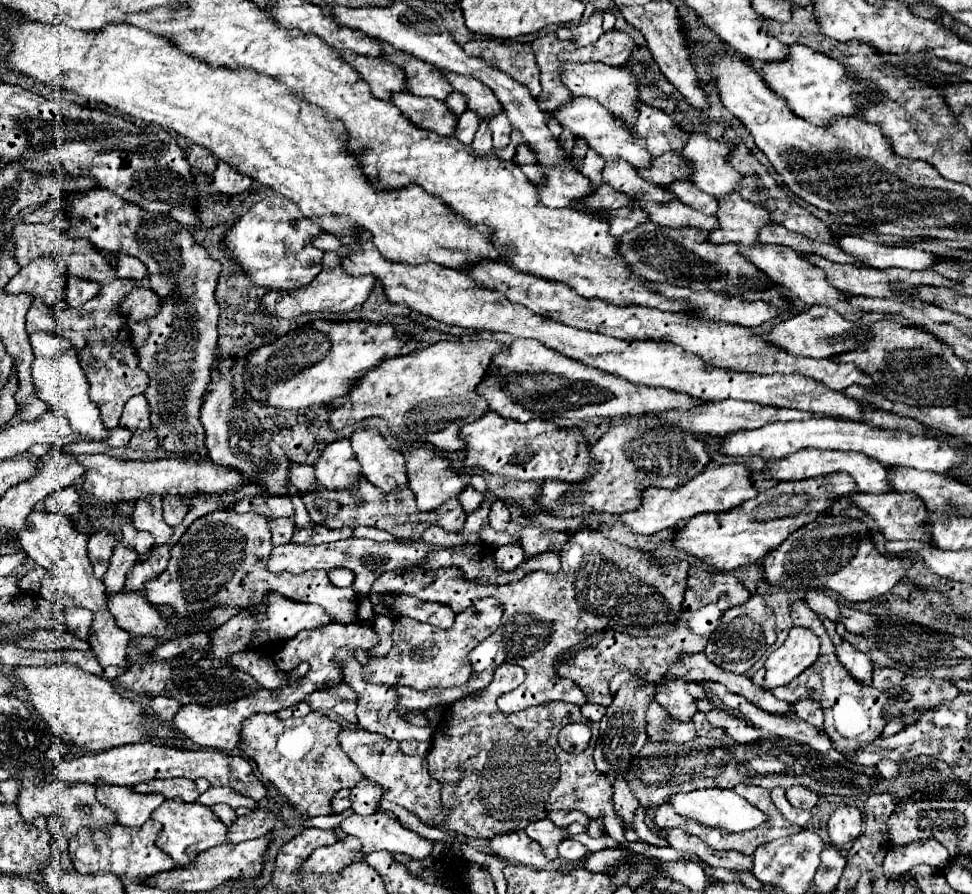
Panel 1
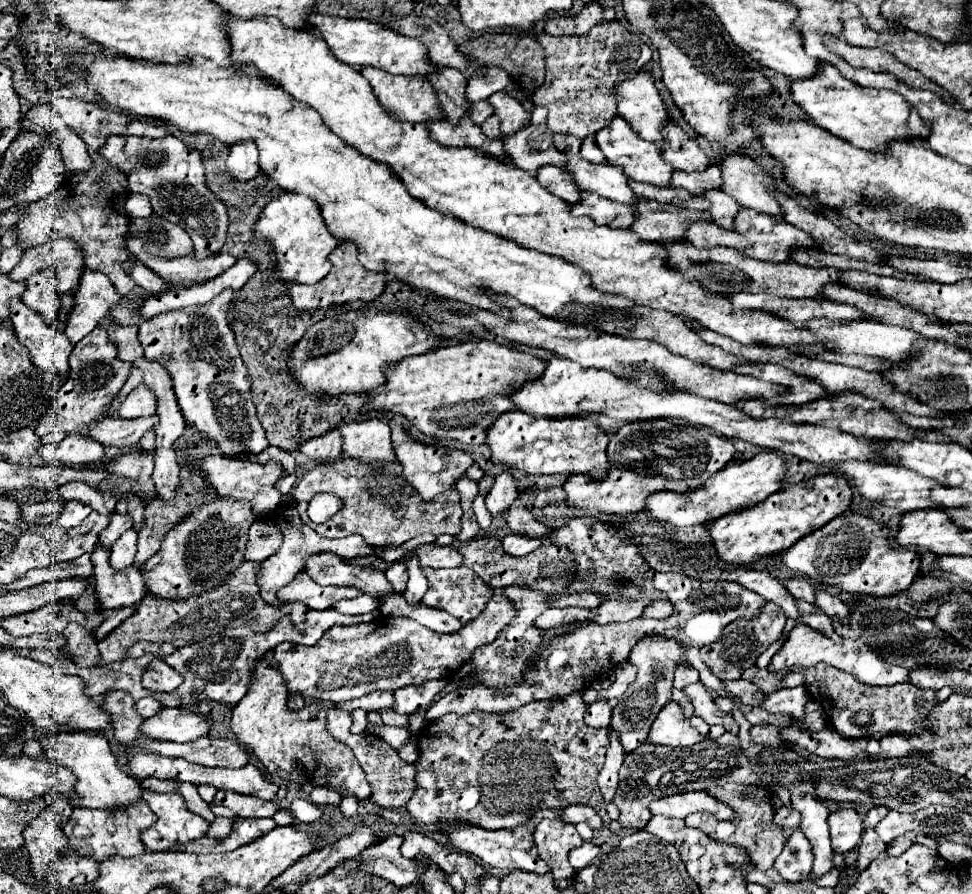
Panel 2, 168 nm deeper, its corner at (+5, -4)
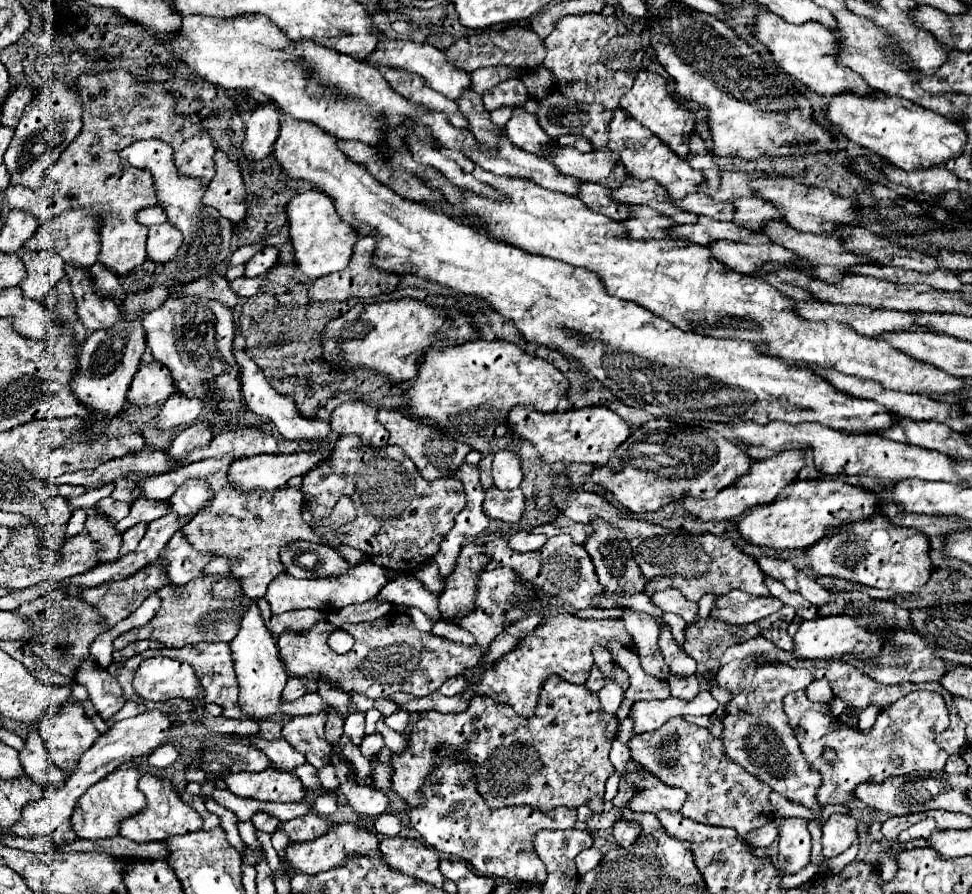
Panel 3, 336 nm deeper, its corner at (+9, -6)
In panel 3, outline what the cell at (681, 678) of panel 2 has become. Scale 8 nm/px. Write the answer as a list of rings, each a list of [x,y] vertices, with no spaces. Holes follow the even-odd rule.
[[[663,624],[663,628],[661,628],[659,648],[661,648],[661,654],[663,654],[671,674],[681,676],[681,678],[689,678],[689,676],[693,676],[697,672],[695,670],[695,660],[691,656],[687,656],[683,652],[683,648],[675,642],[675,638],[671,636],[667,624]]]

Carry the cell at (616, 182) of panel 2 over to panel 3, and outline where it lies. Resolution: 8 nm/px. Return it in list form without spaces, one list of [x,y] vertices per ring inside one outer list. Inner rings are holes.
[[[625,178],[615,190],[611,190],[611,198],[621,202],[621,204],[641,204],[641,206],[651,206],[657,212],[673,218],[677,224],[693,224],[697,222],[697,216],[691,212],[681,212],[675,208],[667,194],[663,194],[663,188],[657,186],[653,180],[639,180],[639,178]]]

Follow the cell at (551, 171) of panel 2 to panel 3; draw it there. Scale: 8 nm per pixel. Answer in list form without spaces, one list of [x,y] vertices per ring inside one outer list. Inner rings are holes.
[[[581,182],[579,186],[581,186],[579,194],[577,194],[579,200],[587,208],[591,208],[593,212],[601,212],[601,214],[605,214],[605,216],[609,216],[613,220],[617,220],[617,218],[623,220],[623,218],[629,216],[625,204],[613,202],[613,198],[609,196],[609,190],[605,186],[593,184],[593,182]]]

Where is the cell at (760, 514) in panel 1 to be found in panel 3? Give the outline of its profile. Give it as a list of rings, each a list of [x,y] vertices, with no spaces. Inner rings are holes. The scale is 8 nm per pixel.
[[[839,478],[819,480],[795,480],[783,488],[783,492],[771,504],[751,506],[737,520],[737,534],[747,542],[773,550],[803,550],[819,538],[835,532],[843,524],[851,524],[875,514],[877,498],[863,488],[849,486]]]

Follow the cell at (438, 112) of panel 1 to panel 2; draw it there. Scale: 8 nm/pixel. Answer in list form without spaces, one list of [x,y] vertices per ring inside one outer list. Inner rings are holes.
[[[463,118],[459,124],[451,124],[449,120],[429,122],[427,128],[431,132],[431,138],[443,146],[467,146],[487,152],[487,156],[509,160],[509,156],[505,156],[503,140],[487,140],[487,136],[483,136],[481,128],[471,118]]]

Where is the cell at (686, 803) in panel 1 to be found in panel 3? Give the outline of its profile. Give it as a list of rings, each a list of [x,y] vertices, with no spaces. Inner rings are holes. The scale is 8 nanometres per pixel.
[[[639,772],[639,774],[629,774],[621,776],[627,780],[631,786],[635,786],[639,792],[631,800],[629,808],[633,812],[643,812],[643,814],[659,814],[661,810],[667,810],[671,814],[679,812],[685,804],[685,792],[681,788],[671,788],[665,786],[659,778],[651,776],[649,772]]]

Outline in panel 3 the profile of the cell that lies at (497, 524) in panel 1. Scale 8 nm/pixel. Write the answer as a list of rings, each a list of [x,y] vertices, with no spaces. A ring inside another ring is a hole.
[[[497,452],[493,456],[493,480],[497,490],[515,490],[521,484],[519,456],[511,452]]]

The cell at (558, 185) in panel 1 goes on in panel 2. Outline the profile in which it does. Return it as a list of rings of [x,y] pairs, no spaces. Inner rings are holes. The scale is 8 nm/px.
[[[581,192],[581,202],[571,206],[573,216],[589,216],[597,224],[607,224],[609,228],[631,228],[635,222],[635,208],[631,204],[619,204],[607,200],[595,192]]]

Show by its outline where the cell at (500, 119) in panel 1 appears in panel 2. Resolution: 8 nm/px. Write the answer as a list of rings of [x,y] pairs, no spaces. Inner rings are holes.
[[[531,124],[515,136],[505,136],[503,144],[513,164],[517,168],[523,168],[525,172],[535,172],[543,166],[567,166],[565,154],[555,148],[553,132],[545,124]]]

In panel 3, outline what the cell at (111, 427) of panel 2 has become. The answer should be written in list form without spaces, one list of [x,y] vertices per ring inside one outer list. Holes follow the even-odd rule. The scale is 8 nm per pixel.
[[[169,396],[165,404],[159,408],[159,418],[155,420],[155,428],[173,430],[179,426],[191,424],[203,410],[203,402],[189,400],[183,396]]]

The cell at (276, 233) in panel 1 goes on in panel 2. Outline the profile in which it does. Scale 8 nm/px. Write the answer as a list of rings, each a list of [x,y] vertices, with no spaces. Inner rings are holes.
[[[291,192],[267,204],[265,212],[257,222],[255,236],[275,246],[275,256],[277,256],[275,278],[281,278],[289,284],[315,284],[323,280],[331,270],[329,254],[339,244],[339,240],[331,238],[331,232],[323,224],[323,216],[319,214],[319,204],[315,204],[315,200],[309,200],[309,196],[299,196]]]

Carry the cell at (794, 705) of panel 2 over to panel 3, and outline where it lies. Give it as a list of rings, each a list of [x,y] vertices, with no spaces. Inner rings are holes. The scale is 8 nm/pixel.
[[[805,690],[787,694],[783,698],[783,706],[803,756],[823,774],[823,784],[817,790],[817,798],[823,806],[847,804],[853,800],[853,788],[861,782],[883,782],[889,776],[903,776],[915,770],[941,772],[949,758],[949,754],[935,744],[935,736],[949,726],[947,706],[937,692],[911,692],[899,698],[891,708],[877,716],[877,722],[869,734],[861,734],[849,726],[839,726],[839,722],[831,716],[829,704],[811,702]],[[825,746],[831,746],[837,752],[835,764],[827,764],[821,758],[821,750]],[[891,758],[901,758],[901,764],[895,766]]]

